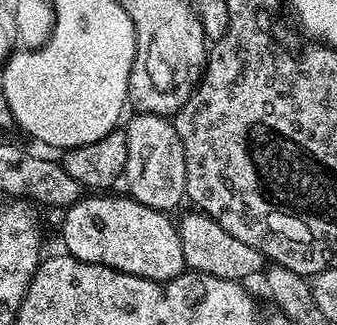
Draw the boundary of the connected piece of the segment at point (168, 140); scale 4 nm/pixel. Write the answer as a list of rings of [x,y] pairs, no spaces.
[[[135,113],[132,116],[125,123],[129,141],[129,157],[123,170],[126,194],[141,205],[149,205],[149,209],[171,213],[179,202],[184,202],[187,193],[185,149],[181,145],[181,137],[177,137],[175,124],[166,115]]]

